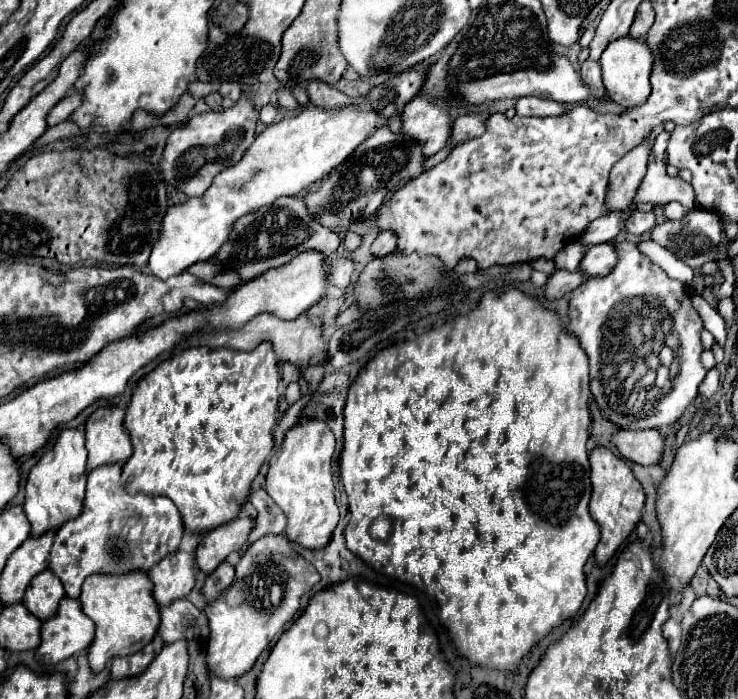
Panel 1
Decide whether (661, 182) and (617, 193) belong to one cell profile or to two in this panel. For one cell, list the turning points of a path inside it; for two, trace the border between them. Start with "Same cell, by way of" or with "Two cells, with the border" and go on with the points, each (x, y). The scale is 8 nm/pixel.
Two cells, with the border (634, 207), (633, 197), (636, 195), (636, 190), (647, 172), (648, 160), (653, 144)

